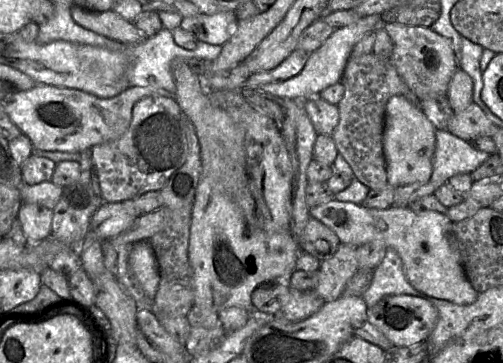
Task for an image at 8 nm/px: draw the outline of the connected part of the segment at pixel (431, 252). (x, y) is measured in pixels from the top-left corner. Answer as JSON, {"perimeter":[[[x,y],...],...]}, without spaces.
{"perimeter":[[[388,185],[379,190],[370,190],[361,205],[332,199],[310,209],[310,217],[333,230],[342,243],[356,247],[375,243],[385,249],[394,249],[402,260],[407,280],[425,295],[457,305],[475,302],[479,293],[465,275],[452,233],[454,223],[446,213],[414,212],[409,207],[393,206],[395,188]]]}

